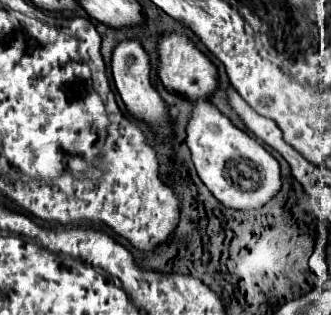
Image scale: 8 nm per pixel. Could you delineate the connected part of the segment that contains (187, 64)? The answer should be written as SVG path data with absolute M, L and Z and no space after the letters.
M178 33L162 35L158 41L158 55L160 55L158 75L170 93L176 93L176 95L180 95L192 103L212 97L212 93L218 87L218 69L214 67L214 63L206 55L202 55L190 43L188 37L178 35Z

